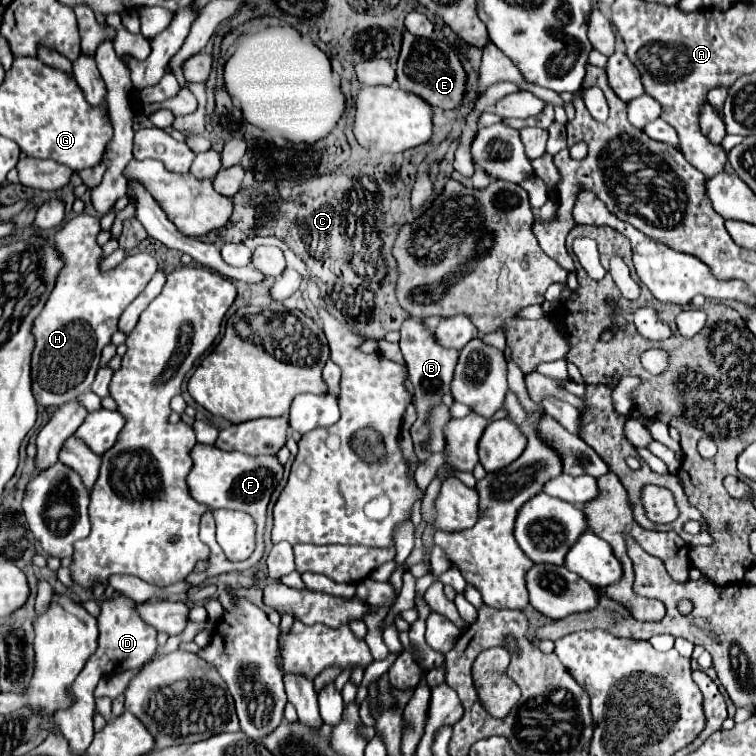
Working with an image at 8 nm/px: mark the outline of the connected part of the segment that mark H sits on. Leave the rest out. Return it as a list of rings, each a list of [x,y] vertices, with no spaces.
[[[77,215],[75,219],[67,221],[55,235],[55,249],[59,251],[59,257],[63,259],[63,269],[57,275],[55,287],[53,287],[43,311],[33,321],[35,347],[31,353],[31,387],[33,387],[35,401],[45,409],[69,403],[91,387],[95,373],[99,369],[101,351],[107,343],[111,343],[113,333],[119,329],[117,323],[119,323],[121,313],[147,287],[147,283],[151,281],[151,277],[157,271],[157,261],[153,257],[149,257],[147,253],[135,253],[135,255],[127,255],[123,259],[123,263],[117,265],[115,269],[101,273],[99,271],[101,247],[97,245],[96,241],[100,230],[100,219],[97,217]]]

